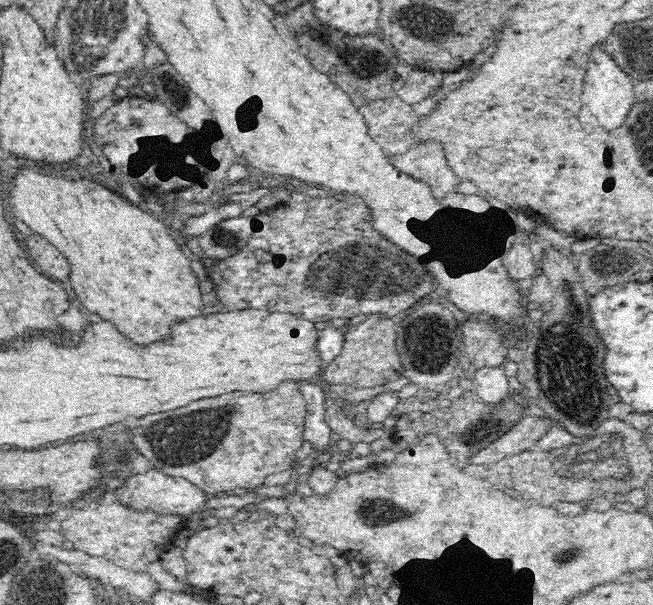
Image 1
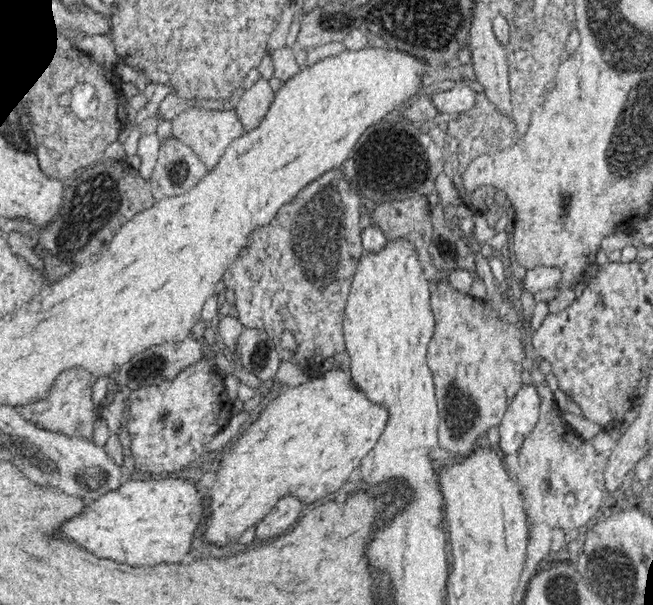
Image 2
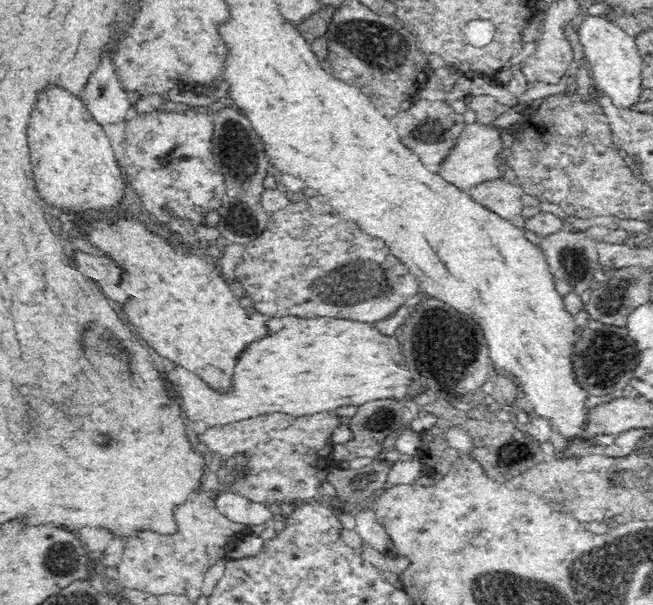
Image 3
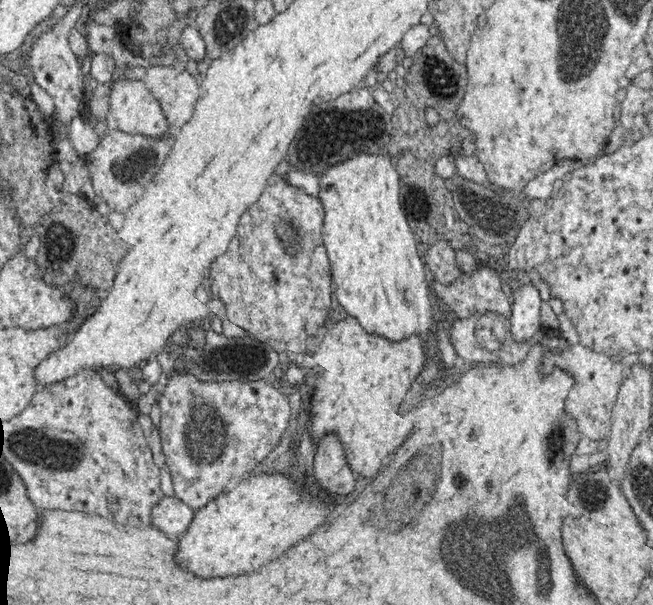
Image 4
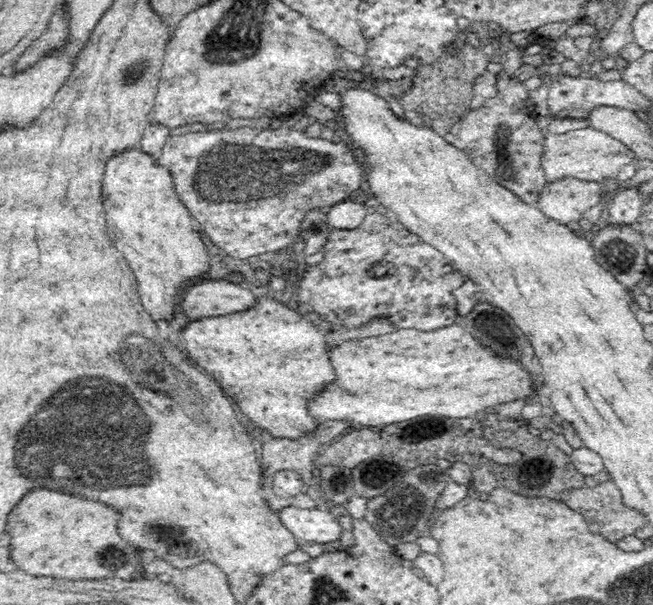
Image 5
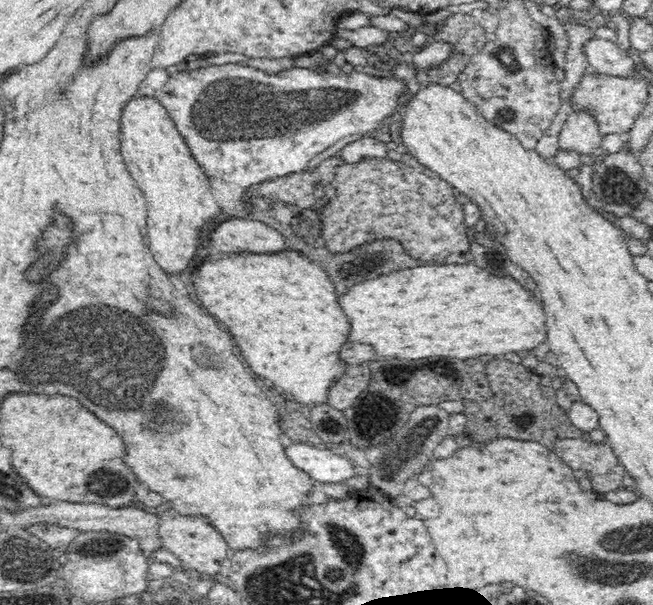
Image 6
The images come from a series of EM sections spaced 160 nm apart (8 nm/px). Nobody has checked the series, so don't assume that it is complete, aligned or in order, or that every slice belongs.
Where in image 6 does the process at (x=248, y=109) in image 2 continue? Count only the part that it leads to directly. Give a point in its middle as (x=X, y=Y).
(x=580, y=134)

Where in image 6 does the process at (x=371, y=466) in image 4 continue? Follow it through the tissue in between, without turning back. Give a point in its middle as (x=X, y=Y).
(x=283, y=309)

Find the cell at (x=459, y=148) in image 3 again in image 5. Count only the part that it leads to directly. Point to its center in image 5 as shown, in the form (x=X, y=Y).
(x=587, y=154)

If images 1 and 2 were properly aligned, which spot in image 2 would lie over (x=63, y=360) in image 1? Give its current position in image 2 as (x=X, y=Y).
(x=375, y=528)

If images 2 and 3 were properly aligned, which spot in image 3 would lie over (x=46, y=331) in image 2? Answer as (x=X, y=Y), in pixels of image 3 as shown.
(x=243, y=19)

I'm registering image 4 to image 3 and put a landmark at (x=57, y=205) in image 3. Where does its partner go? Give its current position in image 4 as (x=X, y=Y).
(x=269, y=549)

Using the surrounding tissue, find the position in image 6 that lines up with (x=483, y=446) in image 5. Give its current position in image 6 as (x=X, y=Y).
(x=478, y=386)

